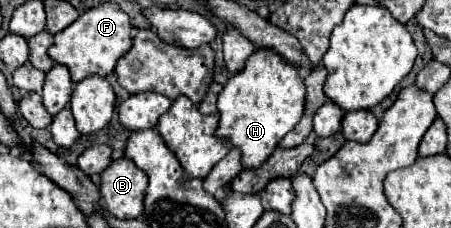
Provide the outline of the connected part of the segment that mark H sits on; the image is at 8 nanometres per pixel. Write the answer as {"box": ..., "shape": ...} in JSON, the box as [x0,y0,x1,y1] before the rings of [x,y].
{"box":[217,27,307,169],"shape":[[[229,27],[221,35],[221,39],[223,39],[223,55],[227,69],[235,75],[229,77],[227,85],[219,93],[217,109],[221,121],[217,135],[229,139],[233,147],[241,149],[243,165],[255,169],[273,153],[279,141],[301,121],[305,109],[305,93],[307,93],[305,81],[299,75],[297,67],[289,65],[273,49],[267,47],[255,49],[255,45],[239,29]]]}

